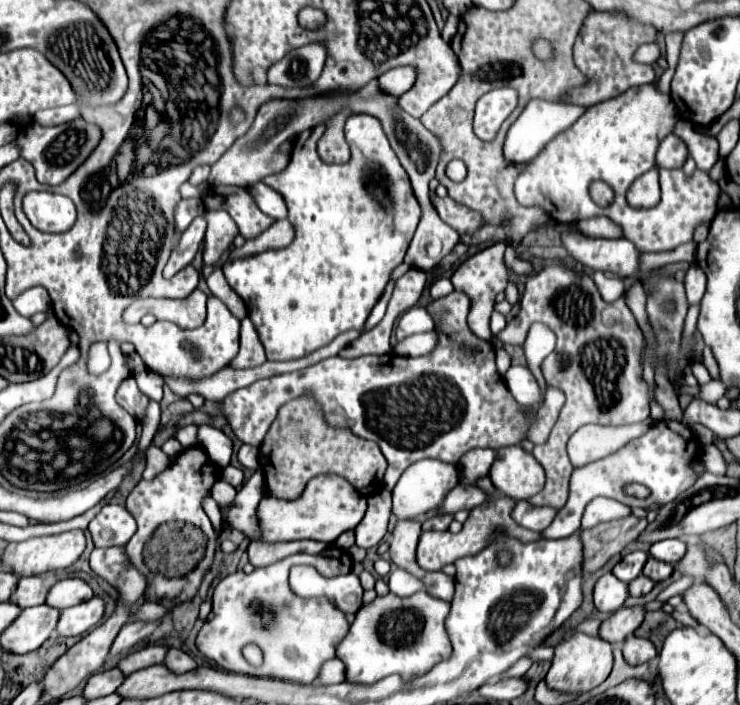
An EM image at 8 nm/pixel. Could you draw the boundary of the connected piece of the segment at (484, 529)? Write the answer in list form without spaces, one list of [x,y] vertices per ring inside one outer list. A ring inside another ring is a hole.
[[[501,495],[497,499],[489,499],[481,507],[471,509],[471,513],[469,513],[469,517],[463,523],[463,529],[459,533],[451,533],[451,531],[423,531],[419,547],[417,547],[417,563],[425,571],[441,571],[445,565],[455,563],[457,559],[461,559],[465,555],[475,555],[481,547],[485,547],[485,539],[489,539],[489,535],[493,535],[493,531],[497,531],[497,527],[505,527],[505,531],[509,531],[509,535],[513,535],[515,539],[521,539],[521,543],[539,541],[541,539],[539,533],[529,531],[525,527],[517,527],[517,523],[513,523],[511,511],[513,511],[515,505],[517,505],[515,499],[505,499],[505,495]]]

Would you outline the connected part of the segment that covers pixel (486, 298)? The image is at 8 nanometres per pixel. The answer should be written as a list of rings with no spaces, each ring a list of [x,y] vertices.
[[[495,243],[479,253],[475,253],[473,257],[469,257],[463,265],[455,270],[451,277],[454,289],[469,295],[469,299],[471,299],[471,311],[469,311],[467,323],[469,323],[471,331],[481,339],[493,337],[493,333],[489,329],[489,317],[493,313],[497,293],[505,291],[507,281],[509,281],[509,271],[507,271],[507,265],[503,261],[503,253],[505,253],[505,243]]]

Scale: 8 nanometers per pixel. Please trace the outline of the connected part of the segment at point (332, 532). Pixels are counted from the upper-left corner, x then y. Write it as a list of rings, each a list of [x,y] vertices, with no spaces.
[[[317,475],[307,483],[299,499],[283,501],[283,499],[271,499],[271,495],[265,495],[259,503],[257,515],[261,521],[263,541],[275,543],[275,541],[315,539],[315,541],[331,543],[341,533],[355,529],[359,521],[363,519],[365,511],[367,511],[365,495],[357,493],[347,479],[341,479],[341,475]]]

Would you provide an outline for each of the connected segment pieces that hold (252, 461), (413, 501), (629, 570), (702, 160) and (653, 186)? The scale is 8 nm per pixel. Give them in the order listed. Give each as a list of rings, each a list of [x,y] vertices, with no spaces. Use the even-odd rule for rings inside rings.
[[[243,444],[238,451],[238,460],[245,467],[256,470],[260,467],[259,449],[251,445]]]
[[[423,459],[421,463],[413,463],[413,467],[409,467],[405,475],[401,475],[401,479],[393,489],[393,513],[399,519],[415,519],[427,513],[429,509],[441,505],[441,499],[445,499],[447,491],[453,489],[457,483],[459,483],[459,469],[449,463],[441,463],[439,459]]]
[[[633,551],[629,555],[625,555],[615,567],[613,567],[613,575],[623,581],[623,583],[631,583],[635,577],[641,575],[643,565],[647,561],[647,553],[645,551]]]
[[[683,119],[675,125],[673,133],[687,143],[689,153],[697,163],[697,169],[711,171],[711,167],[719,159],[719,143],[717,143],[717,139],[709,137],[709,135],[703,135],[703,133],[697,133],[693,129],[693,125],[689,121],[683,121]]]
[[[647,171],[627,191],[627,199],[633,207],[655,207],[659,203],[659,179],[657,171]]]

